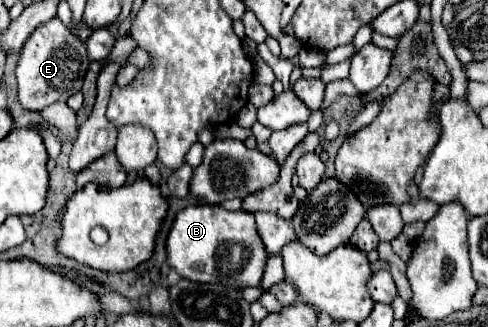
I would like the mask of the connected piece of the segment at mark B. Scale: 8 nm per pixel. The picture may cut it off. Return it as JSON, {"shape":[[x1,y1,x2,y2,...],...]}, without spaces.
{"shape":[[188,206,178,212,168,238,166,238,166,262,182,278,200,284,222,284,222,288,246,288,258,286,266,266,268,254,256,232,254,216,238,210,228,212,220,206]]}

